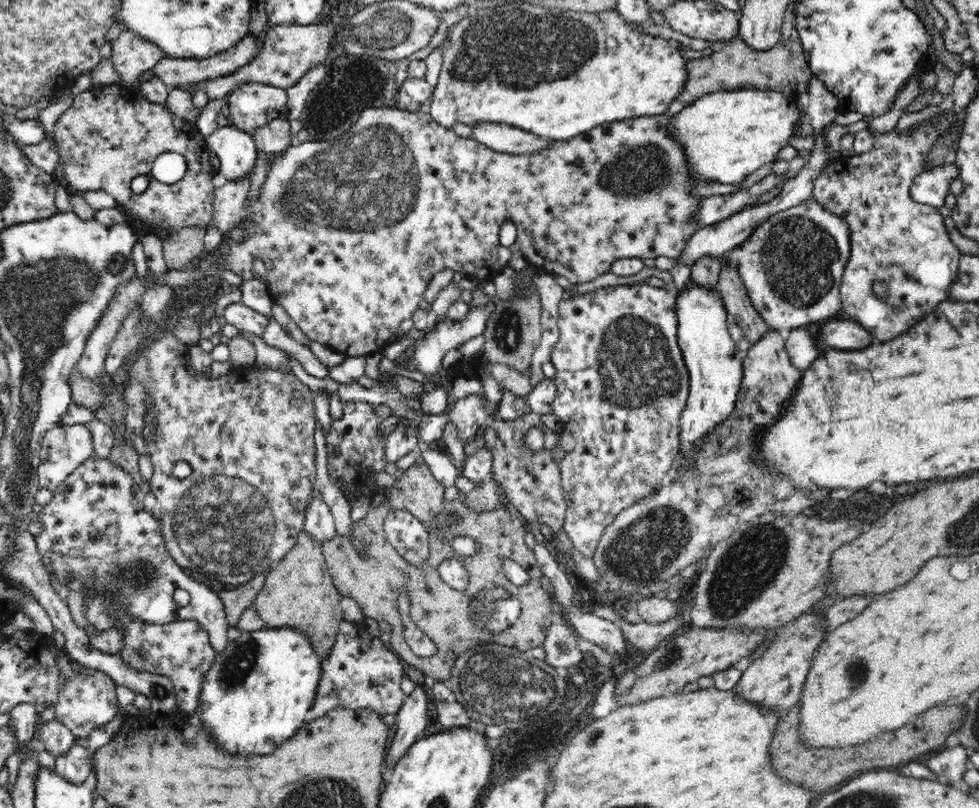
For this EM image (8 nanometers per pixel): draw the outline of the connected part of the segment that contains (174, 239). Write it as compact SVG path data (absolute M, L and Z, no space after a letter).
M186 227L163 240L162 253L169 270L184 268L206 252L204 232L205 227Z

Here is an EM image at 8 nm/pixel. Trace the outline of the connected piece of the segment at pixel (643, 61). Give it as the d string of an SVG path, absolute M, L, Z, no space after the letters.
M516 4L516 5L500 5L499 7L490 7L487 9L473 10L468 17L464 17L460 24L454 27L454 30L450 32L450 38L446 44L444 44L444 56L442 70L439 72L438 84L433 88L433 96L431 97L431 102L427 106L427 111L429 115L438 122L439 125L442 125L446 128L452 129L456 123L466 124L473 128L474 125L480 123L496 123L500 125L508 125L532 134L542 137L544 139L552 141L567 141L569 138L578 136L579 134L585 133L586 131L592 130L596 126L603 125L604 123L616 122L616 120L626 120L626 118L638 118L638 116L655 116L658 114L664 114L668 112L668 106L677 100L677 97L680 95L680 92L684 89L684 84L686 83L686 60L682 58L680 52L678 52L674 44L666 41L662 36L652 36L645 32L643 29L643 24L632 23L626 21L626 19L619 13L616 8L612 10L604 10L604 12L580 12L577 14L573 10L562 10L559 8L545 9L542 7L537 7L534 5L528 4Z

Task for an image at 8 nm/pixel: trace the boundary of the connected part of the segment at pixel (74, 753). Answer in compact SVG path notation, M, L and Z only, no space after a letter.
M76 740L68 752L62 752L55 758L55 771L68 782L81 784L92 771L93 759L85 742Z

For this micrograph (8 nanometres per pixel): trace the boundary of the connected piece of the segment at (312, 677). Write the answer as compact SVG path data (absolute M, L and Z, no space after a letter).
M265 626L260 630L252 630L252 632L243 632L242 636L237 640L230 641L228 648L216 656L214 664L210 667L199 698L199 707L195 714L197 714L199 724L204 726L204 729L208 734L211 734L212 738L217 738L217 742L227 750L230 754L240 752L242 756L248 756L248 754L270 754L272 750L276 750L278 746L285 741L285 739L294 736L302 726L304 726L307 712L312 708L314 699L317 693L317 688L321 679L321 662L322 658L318 657L318 653L314 651L310 640L305 632L300 629L290 628L286 626L280 627L268 627Z

